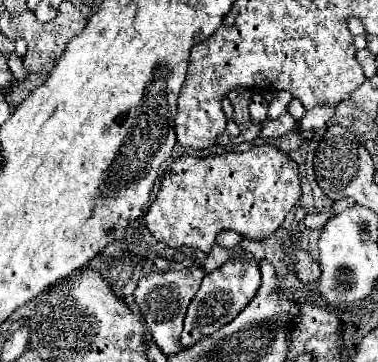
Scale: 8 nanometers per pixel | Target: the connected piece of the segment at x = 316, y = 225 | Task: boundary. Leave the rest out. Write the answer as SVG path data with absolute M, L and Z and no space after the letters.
M324 213L309 214L304 219L304 224L307 229L315 230L322 229L328 221L328 217Z

